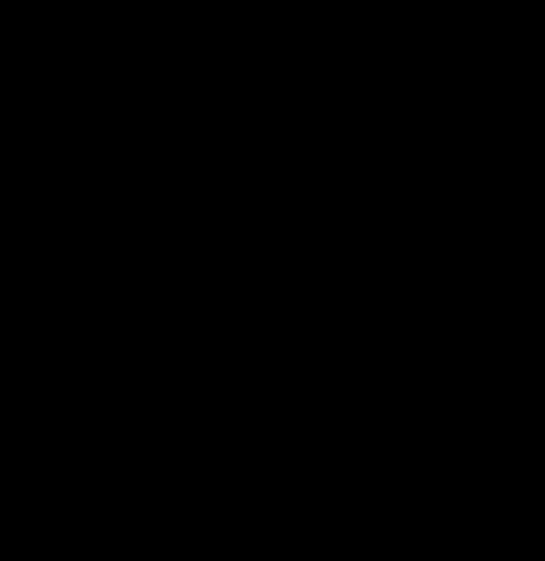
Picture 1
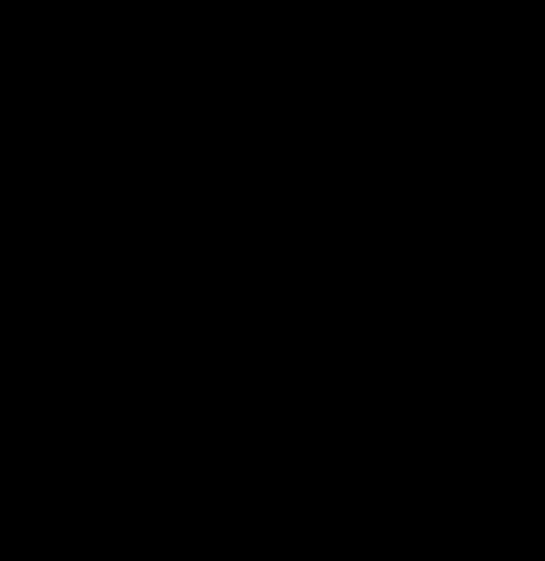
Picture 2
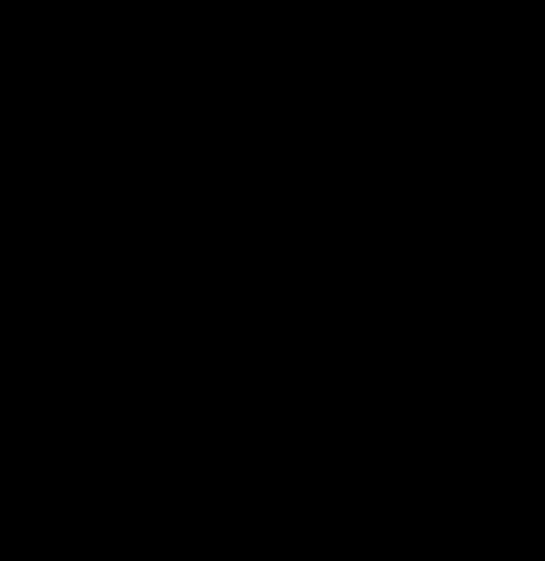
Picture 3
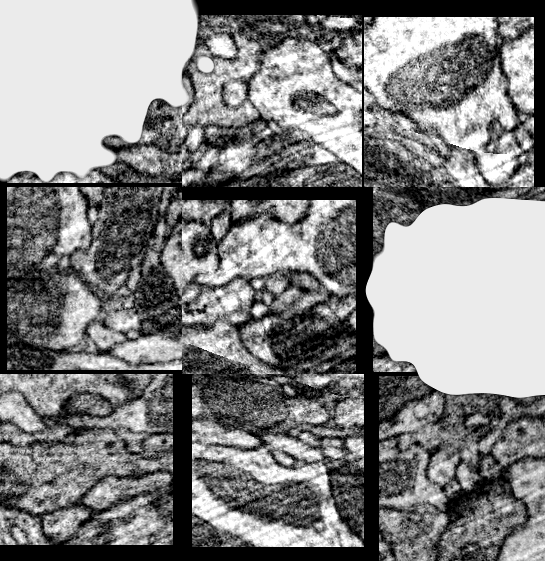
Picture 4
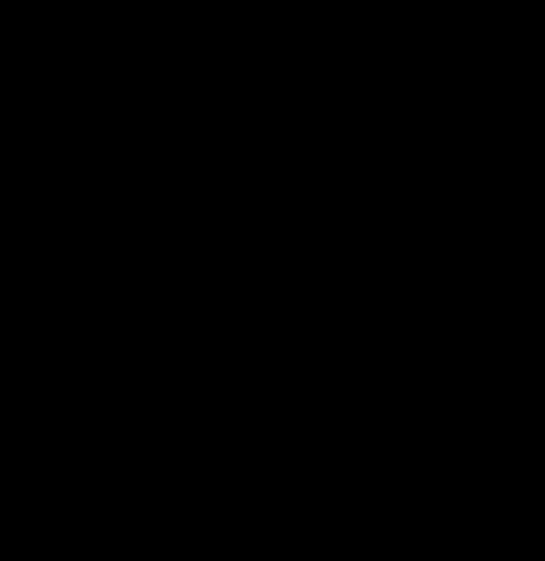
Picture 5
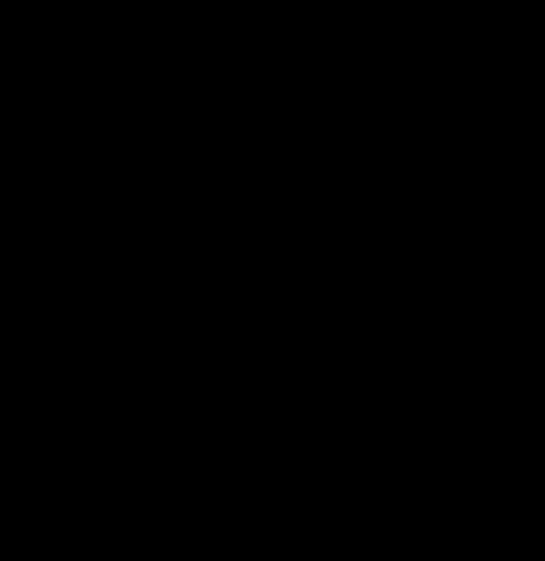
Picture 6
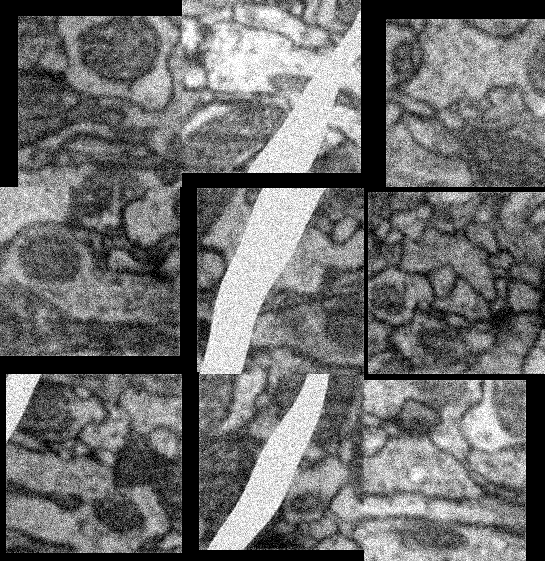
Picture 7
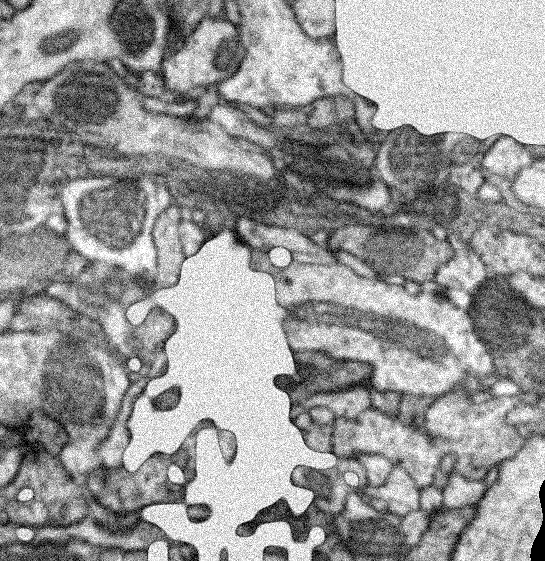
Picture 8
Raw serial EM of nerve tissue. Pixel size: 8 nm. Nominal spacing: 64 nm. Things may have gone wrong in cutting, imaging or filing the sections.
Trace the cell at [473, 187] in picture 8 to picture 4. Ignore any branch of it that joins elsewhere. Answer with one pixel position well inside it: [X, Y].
[100, 334]

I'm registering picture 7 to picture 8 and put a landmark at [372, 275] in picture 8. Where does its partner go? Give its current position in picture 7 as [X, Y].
[22, 440]

